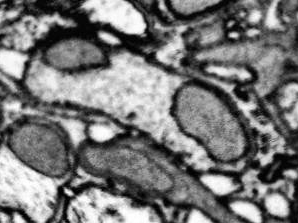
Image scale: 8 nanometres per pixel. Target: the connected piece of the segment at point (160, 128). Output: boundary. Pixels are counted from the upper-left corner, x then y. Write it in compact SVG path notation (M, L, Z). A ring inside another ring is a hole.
M122 46L118 48L104 47L106 64L88 66L82 70L60 70L46 62L42 47L32 52L28 62L24 80L20 82L22 88L42 104L60 104L60 106L74 106L88 112L102 112L116 120L126 128L136 128L144 136L148 136L156 146L166 148L174 154L180 162L184 162L192 172L226 172L226 174L240 174L248 166L248 158L242 156L234 162L220 162L210 156L210 152L192 136L188 136L178 120L172 114L174 96L178 88L192 82L190 76L182 76L170 72L158 64L154 64L148 56Z

